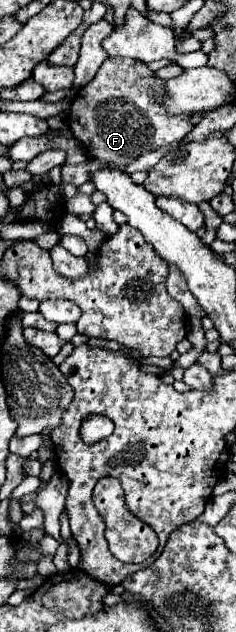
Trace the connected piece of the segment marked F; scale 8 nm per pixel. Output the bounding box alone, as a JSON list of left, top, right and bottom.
[69,56,193,168]

